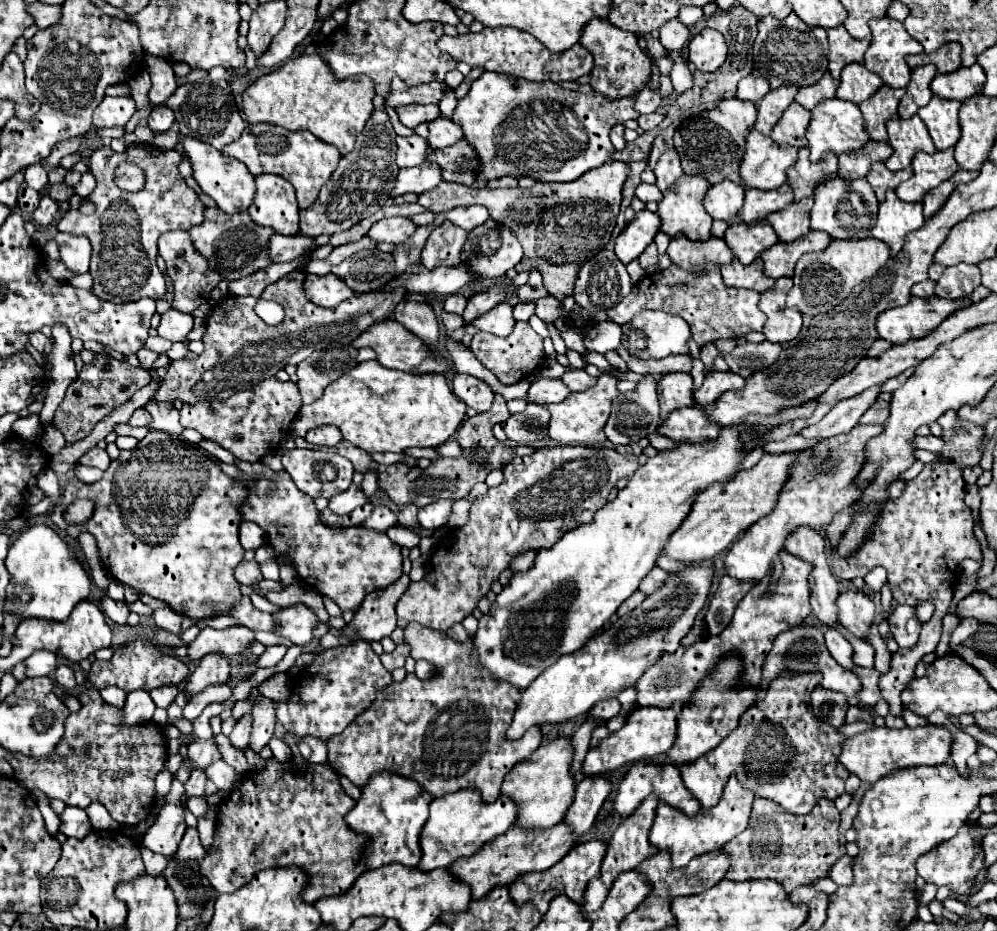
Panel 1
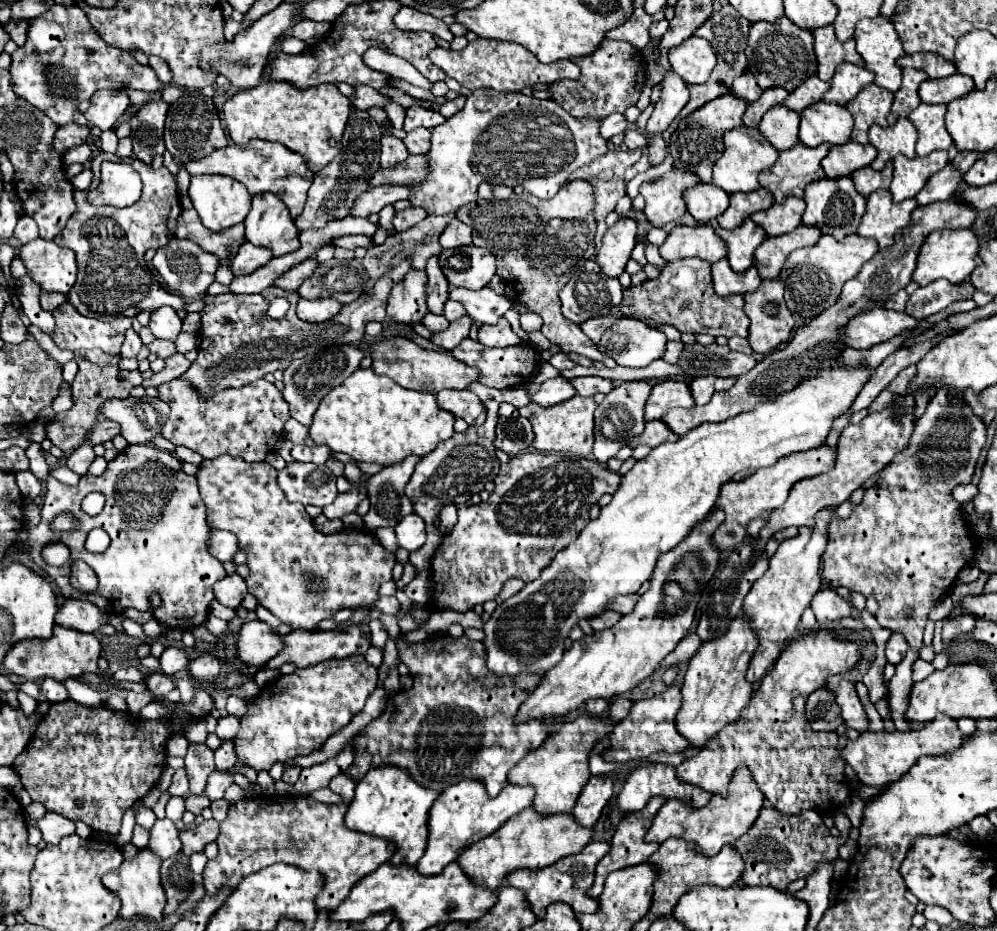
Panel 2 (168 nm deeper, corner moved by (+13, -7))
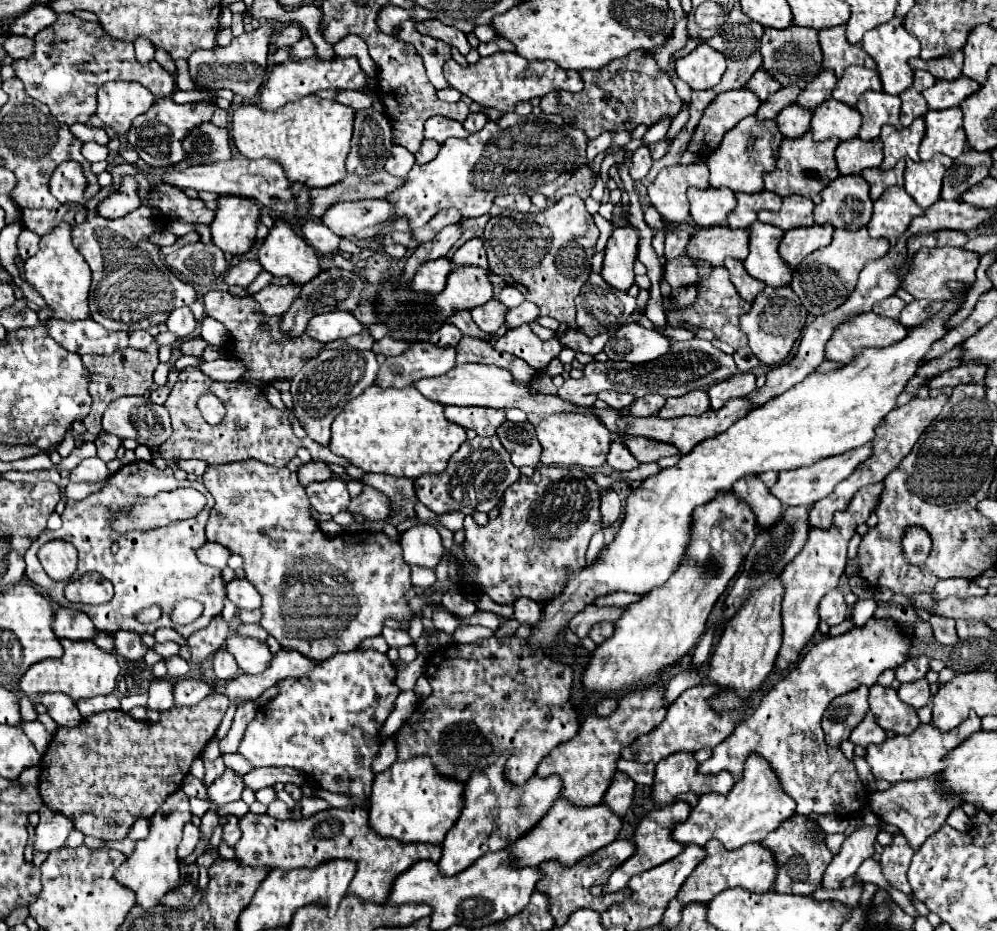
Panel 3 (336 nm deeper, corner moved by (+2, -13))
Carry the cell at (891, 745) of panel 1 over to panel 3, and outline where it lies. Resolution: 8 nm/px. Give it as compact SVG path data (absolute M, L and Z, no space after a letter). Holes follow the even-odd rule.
M971 713L967 721L963 721L959 727L947 733L939 731L931 723L919 725L911 735L895 735L893 739L887 739L881 745L869 745L865 759L871 765L873 775L889 781L891 785L901 783L901 781L913 781L919 777L929 777L929 775L939 773L943 769L943 759L947 757L947 753L951 753L951 749L959 747L967 737L971 737L977 731L981 731L981 719L975 717L975 713Z

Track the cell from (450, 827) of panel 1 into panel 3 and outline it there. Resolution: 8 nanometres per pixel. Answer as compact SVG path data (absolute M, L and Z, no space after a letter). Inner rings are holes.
M501 753L493 765L471 773L465 785L463 813L457 819L457 823L449 829L443 841L443 855L439 861L439 869L443 875L461 873L469 865L473 865L481 855L489 851L507 849L525 833L529 833L547 815L551 805L557 801L563 787L561 777L533 775L525 781L525 785L517 787L517 785L511 785L507 777L503 777L505 761L507 761L507 753Z

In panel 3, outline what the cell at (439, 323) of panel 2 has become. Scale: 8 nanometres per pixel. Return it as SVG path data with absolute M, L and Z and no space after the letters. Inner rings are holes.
M445 323L437 333L431 335L429 341L431 341L433 345L439 345L439 347L457 347L457 343L459 343L461 337L463 337L463 335L459 333L459 329L455 329L453 325Z

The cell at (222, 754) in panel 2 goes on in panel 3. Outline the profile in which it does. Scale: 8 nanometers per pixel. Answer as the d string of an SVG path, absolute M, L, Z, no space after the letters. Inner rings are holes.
M227 769L221 777L217 777L207 787L209 801L215 805L225 805L225 803L241 799L241 791L243 791L243 779L235 775L231 769Z

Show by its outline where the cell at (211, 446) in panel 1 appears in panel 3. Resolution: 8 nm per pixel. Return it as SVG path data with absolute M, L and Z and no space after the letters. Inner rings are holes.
M179 461L177 463L177 467L179 469L183 469L185 473L193 473L195 477L201 477L203 473L205 473L205 469L207 469L207 463L203 463L203 461Z

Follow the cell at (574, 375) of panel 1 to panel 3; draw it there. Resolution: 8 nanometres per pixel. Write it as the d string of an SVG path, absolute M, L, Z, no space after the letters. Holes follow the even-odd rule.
M603 391L597 397L605 401L611 409L625 409L635 401L635 397L631 397L629 393L617 393L617 391Z

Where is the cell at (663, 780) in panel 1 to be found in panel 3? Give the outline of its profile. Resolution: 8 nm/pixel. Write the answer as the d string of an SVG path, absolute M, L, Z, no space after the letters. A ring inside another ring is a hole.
M675 753L655 767L655 783L651 799L655 803L671 803L677 795L695 791L697 795L705 793L727 793L735 785L731 773L717 773L715 777L703 777L699 773L699 763L693 753Z

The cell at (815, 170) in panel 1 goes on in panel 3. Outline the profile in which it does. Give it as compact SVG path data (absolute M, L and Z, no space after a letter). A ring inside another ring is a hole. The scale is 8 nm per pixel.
M807 131L805 137L799 139L781 139L779 145L779 153L777 153L777 165L775 171L765 175L765 183L767 189L777 193L779 197L787 197L791 193L799 193L803 197L811 197L813 201L819 199L819 193L835 179L839 177L837 171L837 163L835 163L835 147L839 145L839 141L835 141L831 137L831 141L821 141L815 143L811 133Z

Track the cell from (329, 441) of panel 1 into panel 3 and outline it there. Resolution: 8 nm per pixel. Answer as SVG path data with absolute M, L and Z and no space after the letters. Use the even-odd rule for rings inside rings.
M309 461L309 463L305 463L305 465L299 467L297 477L299 477L299 483L303 487L307 487L307 485L311 485L315 481L327 481L327 479L331 479L333 473L331 473L331 469L323 461Z

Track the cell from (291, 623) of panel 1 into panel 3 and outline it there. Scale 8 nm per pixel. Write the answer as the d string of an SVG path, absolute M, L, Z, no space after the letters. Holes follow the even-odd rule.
M239 633L227 637L227 651L235 657L243 673L263 673L271 663L271 653L267 643L243 637Z

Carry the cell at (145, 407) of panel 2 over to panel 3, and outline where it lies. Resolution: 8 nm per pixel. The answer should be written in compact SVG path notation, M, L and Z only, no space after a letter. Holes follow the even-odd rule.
M119 397L103 413L103 429L121 439L137 439L153 449L171 435L169 413L147 397ZM151 411L151 413L149 413Z

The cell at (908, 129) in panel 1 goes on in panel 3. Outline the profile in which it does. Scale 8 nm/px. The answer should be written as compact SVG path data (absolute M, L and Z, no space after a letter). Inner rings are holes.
M915 119L909 127L895 129L891 125L883 125L881 129L881 141L883 141L883 153L885 159L881 163L881 169L893 169L895 163L903 157L911 157L913 161L919 161L917 149L925 135L925 119Z

